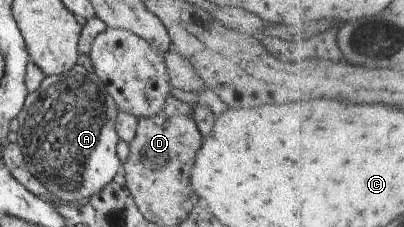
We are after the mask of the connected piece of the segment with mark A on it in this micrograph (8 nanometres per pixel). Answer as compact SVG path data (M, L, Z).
M96 17L88 18L81 28L79 40L76 44L78 63L68 71L58 75L46 76L40 85L28 93L24 98L22 109L17 113L19 128L16 133L16 143L24 156L23 166L60 201L68 203L81 203L99 192L106 184L112 181L116 171L122 168L122 163L116 156L116 143L118 143L115 130L116 104L112 101L105 85L87 65L87 56L91 50L92 40L98 32L105 28L104 23Z

